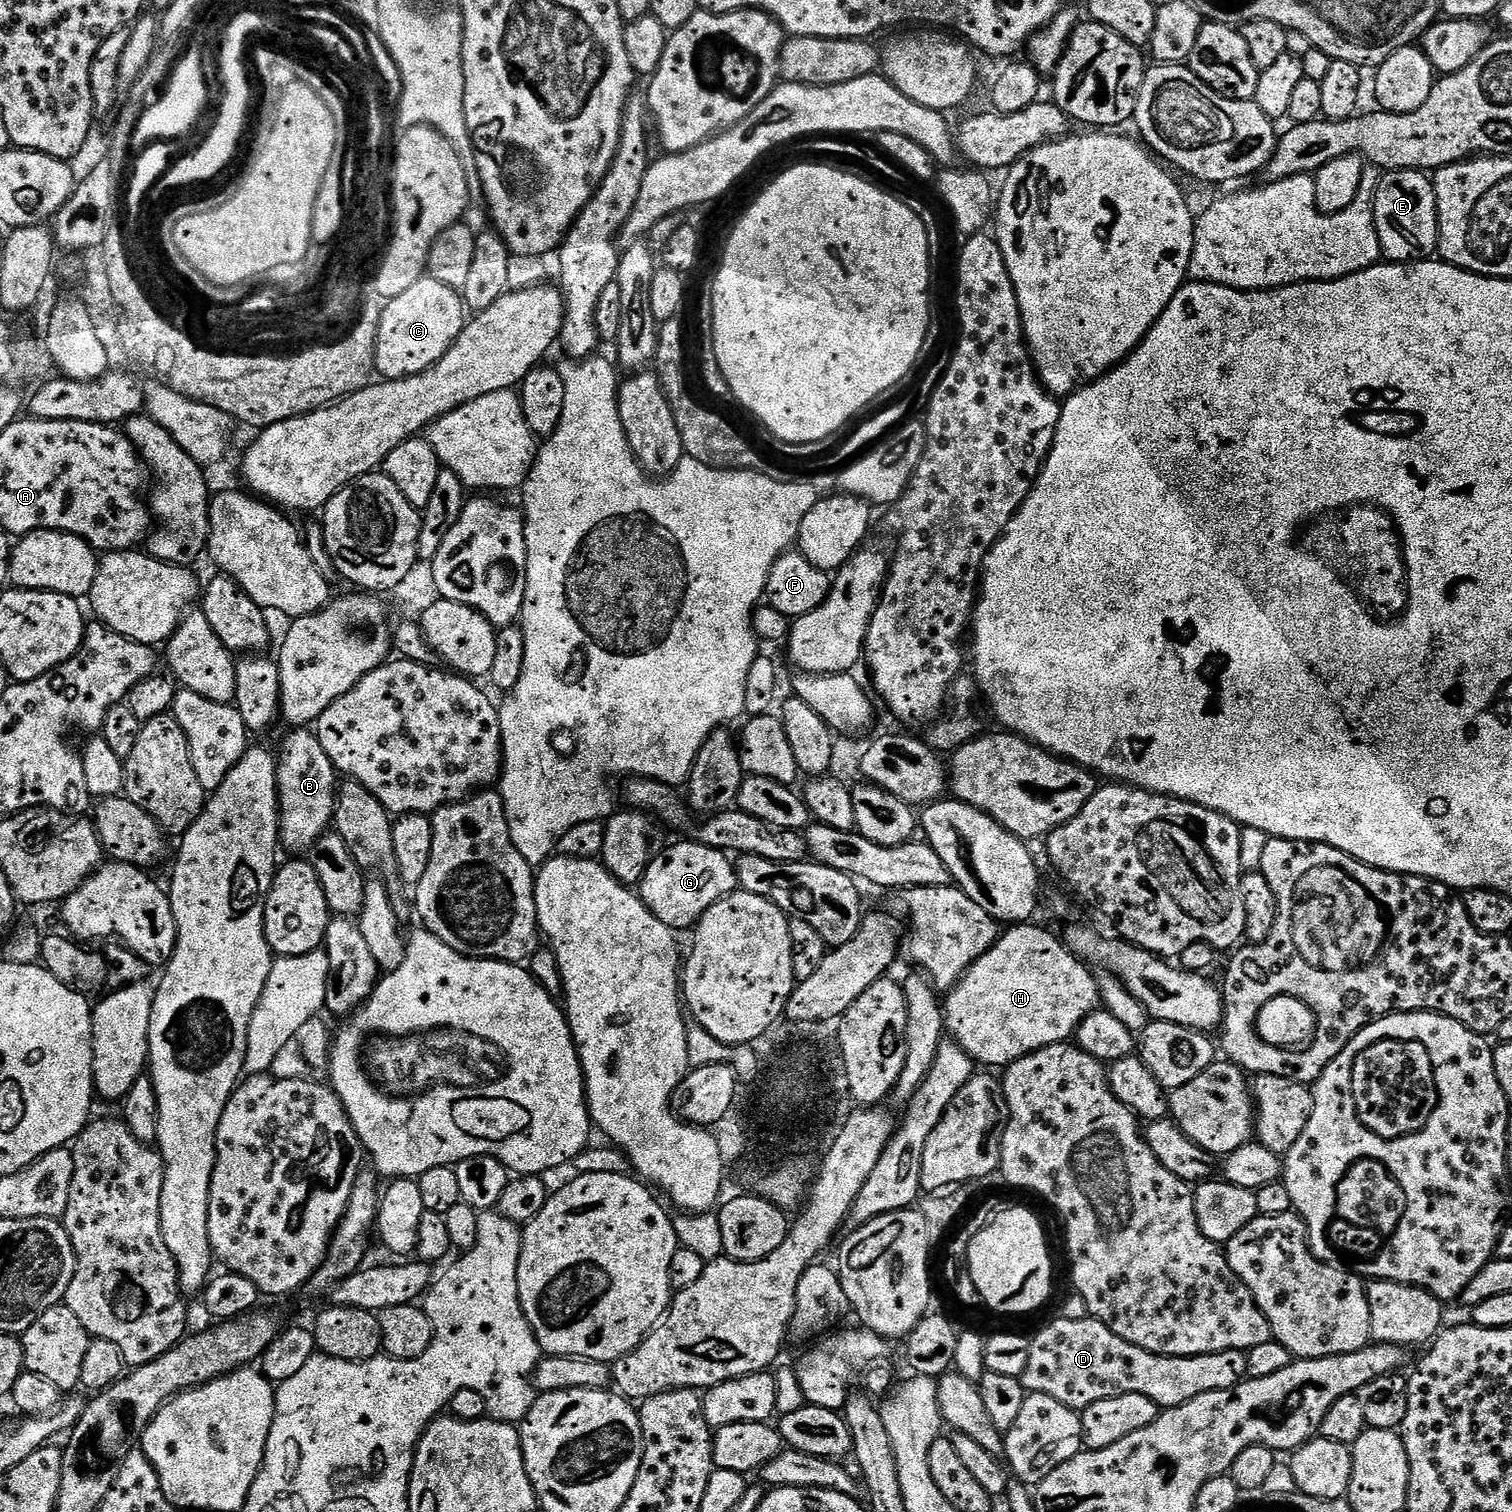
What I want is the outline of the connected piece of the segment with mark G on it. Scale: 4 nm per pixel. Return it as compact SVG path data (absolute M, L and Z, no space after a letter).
M699 842L669 843L663 852L657 854L654 862L650 862L646 874L640 879L638 895L658 922L673 930L681 930L691 929L710 906L737 888L736 865L725 853Z

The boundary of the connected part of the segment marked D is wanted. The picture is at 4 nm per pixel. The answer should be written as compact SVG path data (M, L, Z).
M1095 1317L1055 1320L1031 1339L1030 1358L1021 1380L1025 1391L1050 1394L1079 1412L1102 1398L1126 1393L1146 1394L1161 1410L1177 1408L1198 1398L1198 1394L1230 1390L1244 1383L1248 1374L1243 1352L1226 1350L1201 1356L1159 1356L1119 1338Z

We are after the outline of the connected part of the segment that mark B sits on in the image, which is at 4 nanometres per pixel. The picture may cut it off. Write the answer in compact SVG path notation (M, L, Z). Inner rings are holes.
M292 730L278 747L276 787L280 805L279 843L296 854L299 848L311 849L320 836L329 831L336 815L338 773L330 762L322 742L312 730Z

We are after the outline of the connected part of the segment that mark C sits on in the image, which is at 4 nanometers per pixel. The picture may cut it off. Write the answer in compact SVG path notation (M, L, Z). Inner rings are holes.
M431 278L414 282L414 286L410 286L410 290L398 294L398 298L387 301L380 309L375 371L379 375L381 372L381 377L384 380L404 380L407 376L413 376L424 372L427 368L433 368L444 357L446 350L450 350L450 346L464 329L465 323L466 309L461 293L457 289L442 286L442 282Z

